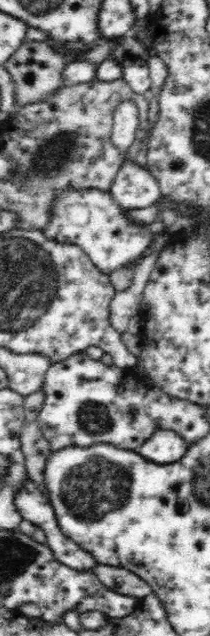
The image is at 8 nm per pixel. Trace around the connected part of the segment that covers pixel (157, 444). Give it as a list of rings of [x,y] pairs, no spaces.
[[[162,430],[148,438],[138,448],[138,454],[142,454],[144,458],[148,458],[152,462],[165,465],[183,458],[188,450],[189,446],[186,446],[178,434],[172,433],[170,430]]]

